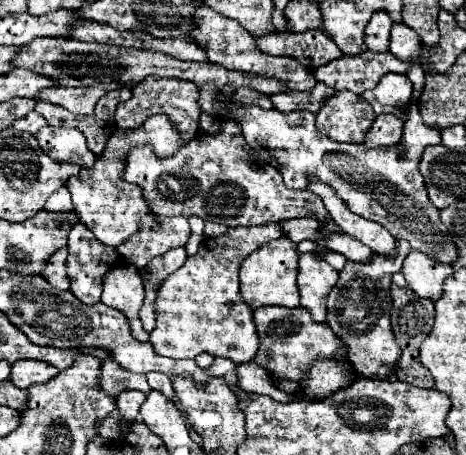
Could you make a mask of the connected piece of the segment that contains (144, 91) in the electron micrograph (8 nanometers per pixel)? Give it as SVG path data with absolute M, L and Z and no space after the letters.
M148 77L140 85L132 89L132 99L124 101L116 109L116 127L118 129L136 129L152 117L154 113L164 113L170 117L174 125L178 125L178 131L182 133L184 141L190 141L198 133L198 117L200 117L200 107L198 107L198 87L190 81L180 81L180 79L154 79Z

